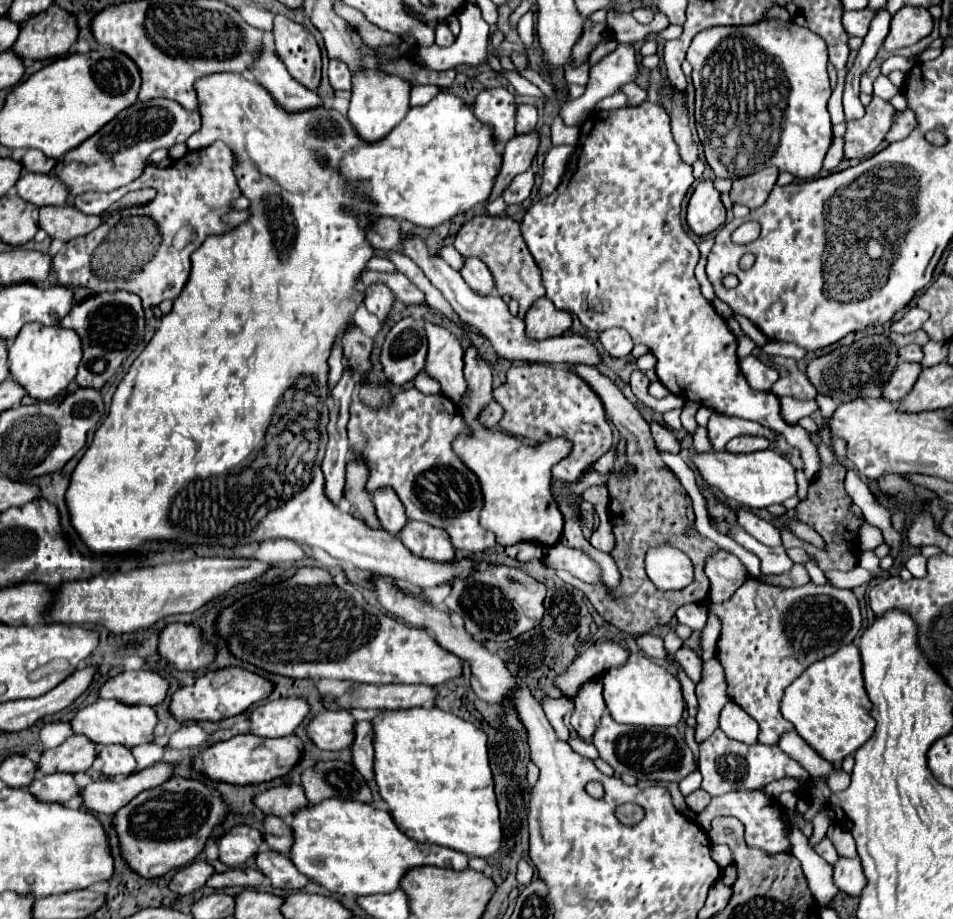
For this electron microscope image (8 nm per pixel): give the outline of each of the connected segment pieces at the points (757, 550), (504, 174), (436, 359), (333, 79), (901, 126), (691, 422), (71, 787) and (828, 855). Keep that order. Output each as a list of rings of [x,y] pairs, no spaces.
[[[740,526],[732,528],[730,536],[740,544],[744,546],[746,550],[750,550],[752,554],[756,554],[760,560],[762,560],[762,572],[766,576],[770,574],[782,574],[782,572],[788,572],[794,562],[788,558],[786,550],[784,548],[768,548],[764,544],[760,544],[756,538],[752,538],[746,530],[742,530]]]
[[[532,130],[528,134],[516,134],[514,138],[508,140],[508,144],[504,148],[502,170],[496,178],[494,190],[492,190],[488,200],[496,200],[516,174],[522,174],[530,168],[534,156],[538,152],[538,146],[540,146],[540,134],[536,130]]]
[[[426,322],[424,328],[428,336],[428,356],[424,372],[438,380],[442,392],[458,404],[466,392],[466,380],[462,374],[464,348],[460,346],[458,336],[444,326]]]
[[[330,60],[328,76],[330,76],[330,84],[332,84],[332,88],[350,88],[350,86],[352,86],[352,82],[350,82],[352,74],[350,74],[348,66],[344,66],[344,62]]]
[[[904,110],[896,116],[890,132],[886,134],[886,142],[898,142],[904,140],[912,130],[916,128],[916,114],[912,110]]]
[[[692,400],[684,402],[684,410],[682,410],[682,426],[688,430],[688,434],[694,434],[696,430],[696,412],[700,410],[700,404],[692,404]]]
[[[38,774],[28,792],[40,802],[66,802],[80,794],[72,774]]]
[[[824,838],[822,842],[818,842],[818,844],[814,846],[814,852],[816,852],[818,856],[822,856],[828,864],[834,864],[834,862],[838,860],[838,852],[834,850],[834,846],[832,846],[832,842],[830,842],[828,838]]]

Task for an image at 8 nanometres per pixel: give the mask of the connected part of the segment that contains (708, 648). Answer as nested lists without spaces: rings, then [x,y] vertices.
[[[712,614],[708,616],[708,622],[702,630],[702,660],[708,660],[716,654],[716,638],[720,636],[720,622],[716,622],[716,618],[712,618]]]

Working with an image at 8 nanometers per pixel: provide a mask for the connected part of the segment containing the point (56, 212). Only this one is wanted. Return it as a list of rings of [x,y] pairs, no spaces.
[[[44,206],[38,212],[40,230],[44,230],[50,238],[58,238],[64,242],[92,232],[100,226],[100,222],[100,216],[82,214],[74,206]]]

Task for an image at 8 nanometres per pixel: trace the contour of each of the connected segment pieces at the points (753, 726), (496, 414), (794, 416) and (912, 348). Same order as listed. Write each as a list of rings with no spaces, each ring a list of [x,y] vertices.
[[[728,702],[720,714],[720,730],[742,744],[756,744],[758,742],[758,724],[736,704]]]
[[[492,402],[492,404],[490,404],[486,410],[482,410],[482,414],[480,414],[480,422],[482,422],[484,426],[488,426],[488,428],[498,426],[498,422],[500,422],[502,414],[504,414],[504,410],[500,408],[500,404]]]
[[[780,398],[782,402],[782,418],[790,424],[796,424],[804,416],[812,416],[818,410],[816,402],[800,402],[794,398]]]
[[[908,344],[908,346],[900,348],[898,354],[900,354],[900,360],[906,360],[906,362],[920,362],[924,356],[924,352],[918,344]]]

